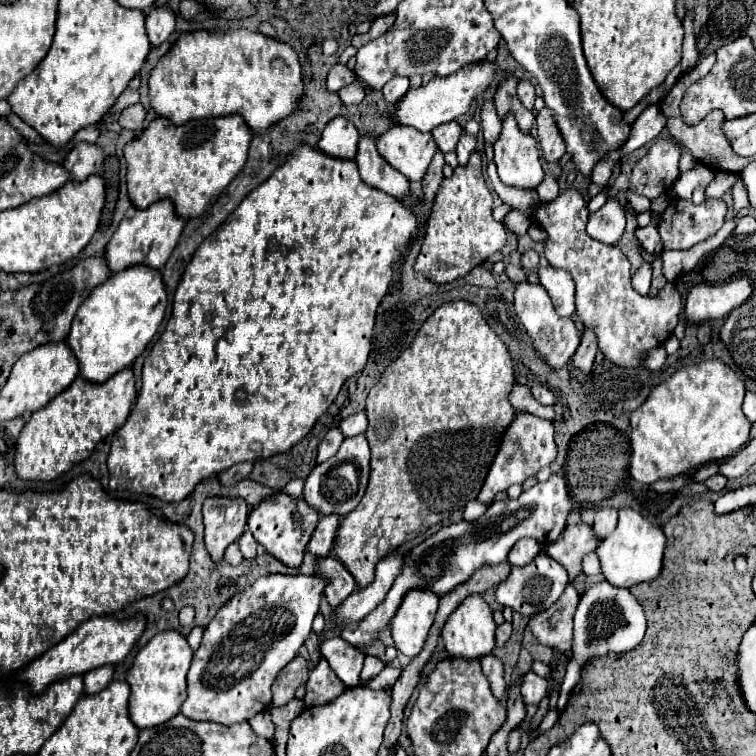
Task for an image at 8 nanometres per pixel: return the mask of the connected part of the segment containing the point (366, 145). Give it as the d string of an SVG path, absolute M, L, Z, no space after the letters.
M363 136L359 140L359 150L355 156L355 162L359 166L359 174L365 184L391 194L397 200L409 198L409 180L399 174L395 168L391 168L377 152L375 138Z

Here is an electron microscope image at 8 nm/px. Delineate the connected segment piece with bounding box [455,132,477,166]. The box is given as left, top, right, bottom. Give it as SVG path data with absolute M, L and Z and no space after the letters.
M467 132L461 134L461 138L459 138L459 142L457 142L457 148L455 148L455 154L457 154L457 160L459 160L461 166L467 164L471 150L475 150L475 144L477 144L475 136L471 136L471 134L467 134Z

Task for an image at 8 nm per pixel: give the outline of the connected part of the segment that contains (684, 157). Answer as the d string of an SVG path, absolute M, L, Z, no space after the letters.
M673 138L673 144L677 144L677 146L683 150L683 152L681 152L681 158L679 158L679 164L681 164L681 168L679 168L679 170L681 170L681 172L685 172L685 170L689 170L689 168L695 168L695 166L699 164L699 162L691 156L691 152L689 152L689 150L679 142L679 140L675 140L675 138Z

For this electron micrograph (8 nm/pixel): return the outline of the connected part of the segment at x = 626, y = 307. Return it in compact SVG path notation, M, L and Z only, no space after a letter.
M567 188L555 200L537 202L535 210L533 210L533 222L537 226L541 226L541 230L545 230L545 234L547 234L545 258L549 260L549 264L553 268L563 268L563 270L573 274L573 280L575 280L575 286L577 286L577 292L575 292L577 316L581 318L583 326L585 328L595 328L597 340L599 340L599 350L603 350L607 360L611 360L613 364L621 364L623 368L631 368L631 366L637 368L637 366L641 366L639 356L643 352L661 346L671 336L673 328L681 320L683 298L681 298L681 294L677 292L677 288L673 284L667 284L663 288L663 292L659 292L655 298L641 296L639 292L635 292L633 286L631 286L631 272L629 272L631 266L629 266L627 256L615 246L607 246L599 240L593 240L585 232L587 216L589 216L587 198L575 188Z

